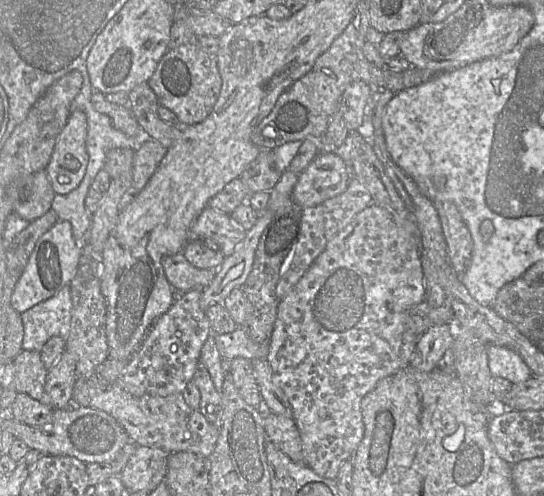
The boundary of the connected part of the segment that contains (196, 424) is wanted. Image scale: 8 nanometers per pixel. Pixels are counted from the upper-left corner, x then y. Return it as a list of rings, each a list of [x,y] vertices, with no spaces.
[[[97,374],[88,378],[77,377],[71,405],[104,411],[124,429],[130,441],[137,445],[161,448],[170,454],[188,451],[208,458],[219,436],[219,429],[209,423],[198,410],[190,408],[181,393],[168,396],[144,394],[135,397],[123,390],[118,383],[103,384]]]

